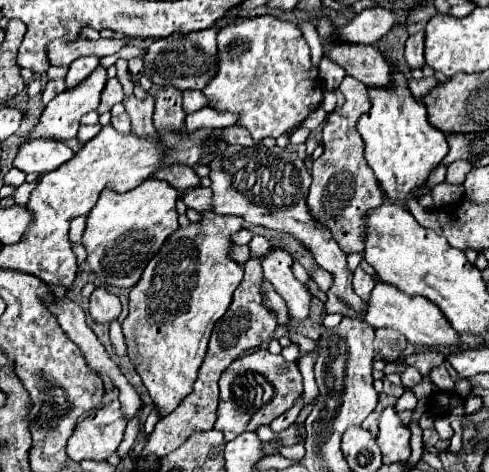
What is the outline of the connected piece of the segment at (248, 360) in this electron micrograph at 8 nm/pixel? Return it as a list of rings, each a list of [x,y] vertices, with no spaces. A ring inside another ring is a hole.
[[[258,349],[238,357],[220,377],[220,405],[214,429],[224,433],[226,441],[236,439],[244,431],[256,431],[260,425],[270,425],[276,417],[294,407],[302,395],[302,375],[296,363],[284,361],[282,355],[272,355],[268,349]]]

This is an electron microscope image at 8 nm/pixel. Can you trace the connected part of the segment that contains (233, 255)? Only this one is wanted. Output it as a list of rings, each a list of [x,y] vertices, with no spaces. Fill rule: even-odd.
[[[234,245],[232,249],[230,249],[230,259],[232,261],[236,261],[238,265],[244,265],[246,261],[248,261],[248,255],[250,255],[250,251],[248,251],[248,245]]]

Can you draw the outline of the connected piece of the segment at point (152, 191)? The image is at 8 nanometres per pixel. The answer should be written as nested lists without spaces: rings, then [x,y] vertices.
[[[148,179],[128,193],[104,189],[98,203],[86,219],[84,247],[88,251],[88,265],[104,285],[134,287],[148,265],[160,251],[164,241],[178,229],[176,213],[178,191],[166,181]]]

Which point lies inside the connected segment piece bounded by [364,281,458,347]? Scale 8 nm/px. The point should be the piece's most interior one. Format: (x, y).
(420, 320)

